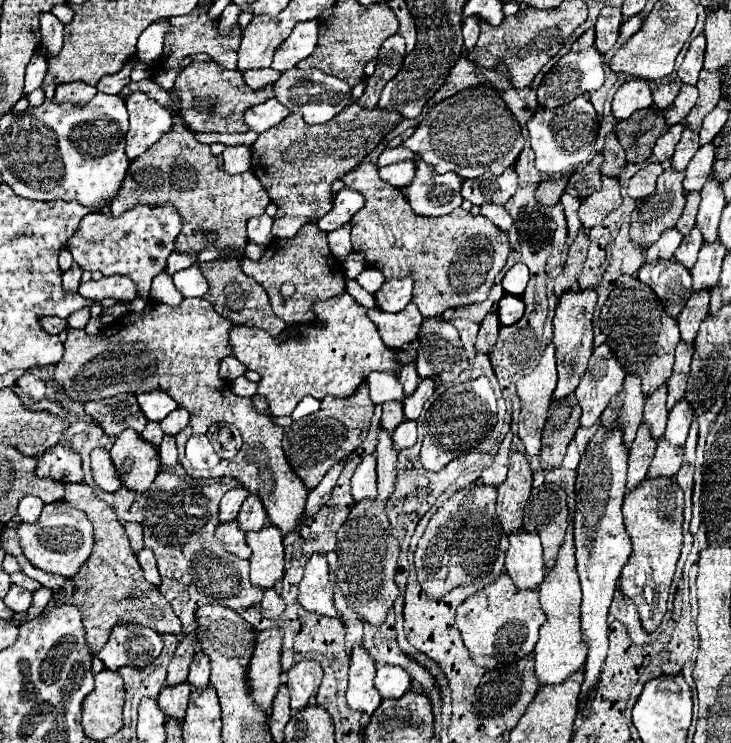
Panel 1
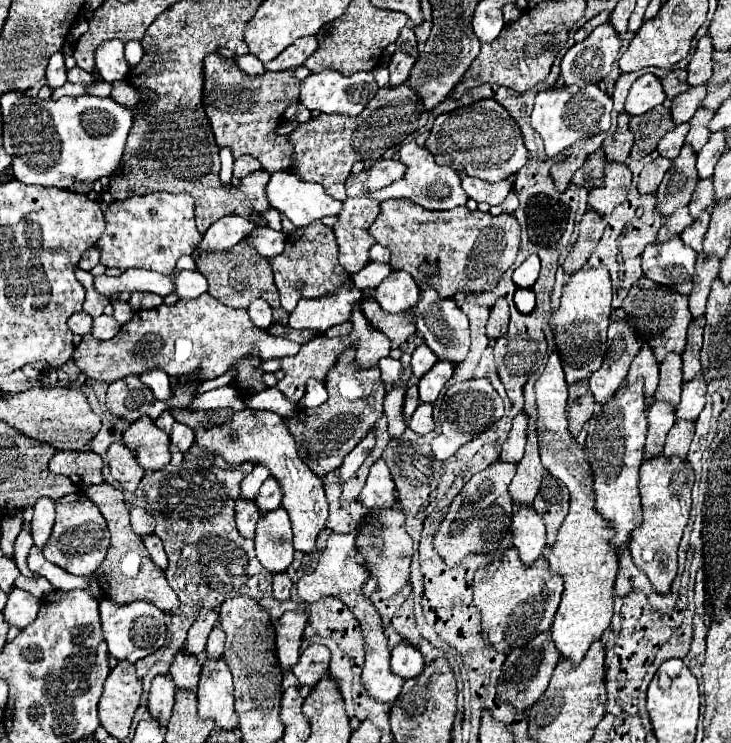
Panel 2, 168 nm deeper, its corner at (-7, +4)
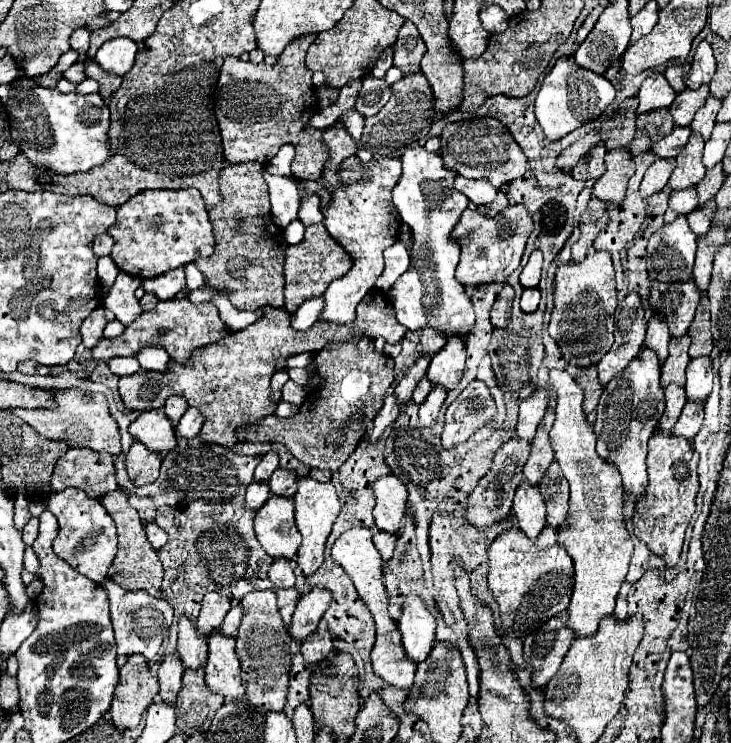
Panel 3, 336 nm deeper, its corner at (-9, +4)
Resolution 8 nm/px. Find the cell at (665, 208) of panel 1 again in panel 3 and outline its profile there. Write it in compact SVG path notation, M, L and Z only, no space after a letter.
M692 134L688 144L676 156L678 164L668 182L672 190L692 188L698 184L698 180L702 180L706 170L702 164L702 148L704 148L704 138L700 134Z

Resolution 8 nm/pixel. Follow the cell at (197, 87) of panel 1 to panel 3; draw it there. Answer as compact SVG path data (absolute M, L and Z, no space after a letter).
M316 34L298 36L286 46L274 66L266 62L244 62L232 56L224 60L218 78L216 120L222 134L224 158L230 164L256 160L266 166L278 154L280 146L292 144L296 148L292 176L298 180L318 180L322 176L328 148L322 142L324 130L312 128L310 124L310 118L316 114L318 106L314 106L312 98L312 70L308 70L304 64L306 50L314 40Z

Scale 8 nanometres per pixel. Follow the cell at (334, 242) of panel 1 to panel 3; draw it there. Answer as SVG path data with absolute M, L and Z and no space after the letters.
M350 156L338 166L338 174L338 188L330 186L324 178L318 180L330 192L330 204L322 208L324 226L330 236L352 256L354 264L346 276L334 280L324 292L326 304L320 320L350 324L356 316L358 302L376 284L378 276L384 270L382 252L398 240L398 228L402 220L392 204L392 188L402 176L402 164L398 158L378 158L362 164L358 156Z

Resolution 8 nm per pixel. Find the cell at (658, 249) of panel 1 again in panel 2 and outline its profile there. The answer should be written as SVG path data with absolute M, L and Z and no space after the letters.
M686 206L680 208L680 210L676 210L670 218L664 220L664 226L662 226L660 232L658 232L658 240L660 240L660 242L666 242L666 240L670 240L670 238L674 238L674 236L680 236L692 222L694 222L694 220L692 220L692 216L688 214L688 208L686 208Z

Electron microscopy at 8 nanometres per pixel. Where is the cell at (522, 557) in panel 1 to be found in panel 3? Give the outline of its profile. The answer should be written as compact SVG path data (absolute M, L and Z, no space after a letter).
M524 480L514 496L514 512L520 528L528 538L538 538L542 528L546 526L546 504L538 490L528 480Z

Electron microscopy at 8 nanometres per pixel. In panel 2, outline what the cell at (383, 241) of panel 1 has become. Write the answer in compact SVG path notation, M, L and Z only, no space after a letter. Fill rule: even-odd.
M404 198L384 200L368 232L378 244L390 250L392 270L406 270L418 286L428 284L442 298L454 298L458 292L474 294L492 290L500 276L514 264L520 242L520 226L514 216L490 216L490 212L468 210L468 206L432 212ZM424 264L434 264L436 274L424 276L420 272Z

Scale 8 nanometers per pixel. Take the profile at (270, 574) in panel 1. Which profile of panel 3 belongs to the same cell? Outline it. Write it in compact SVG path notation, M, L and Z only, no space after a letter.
M270 496L254 518L256 538L272 558L292 558L300 546L294 522L294 498Z

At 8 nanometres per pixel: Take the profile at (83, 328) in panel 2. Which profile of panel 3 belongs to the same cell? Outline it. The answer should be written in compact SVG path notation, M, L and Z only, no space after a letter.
M96 308L82 324L82 344L86 348L94 348L102 340L102 330L106 324L108 320L104 316L104 308Z

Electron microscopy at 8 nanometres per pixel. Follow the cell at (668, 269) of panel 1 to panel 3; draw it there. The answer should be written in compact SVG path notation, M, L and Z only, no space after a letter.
M678 216L674 222L656 230L648 242L648 272L660 282L680 282L692 276L696 252L696 234L690 230L686 216Z

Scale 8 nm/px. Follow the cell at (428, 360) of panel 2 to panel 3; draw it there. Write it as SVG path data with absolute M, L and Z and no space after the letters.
M422 328L418 334L420 334L420 344L422 344L424 354L432 356L446 344L446 334L438 332L436 328Z

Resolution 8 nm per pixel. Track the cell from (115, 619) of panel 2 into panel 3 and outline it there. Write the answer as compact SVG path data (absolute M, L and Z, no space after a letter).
M110 578L102 580L100 584L102 584L102 588L106 588L108 598L110 598L110 614L112 614L118 654L130 656L130 654L140 652L146 656L146 660L152 660L158 654L164 634L172 624L172 616L174 616L172 606L162 598L150 596L146 590L134 590L134 592L124 590Z

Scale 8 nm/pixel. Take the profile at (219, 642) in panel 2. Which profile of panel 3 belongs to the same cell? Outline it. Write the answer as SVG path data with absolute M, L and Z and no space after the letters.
M232 602L232 608L226 614L224 624L222 624L222 632L226 632L226 636L236 636L236 630L242 622L242 614L244 614L244 608L238 602Z

